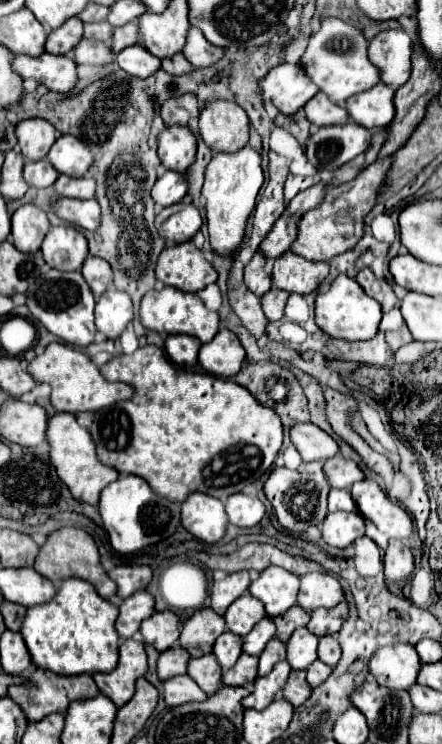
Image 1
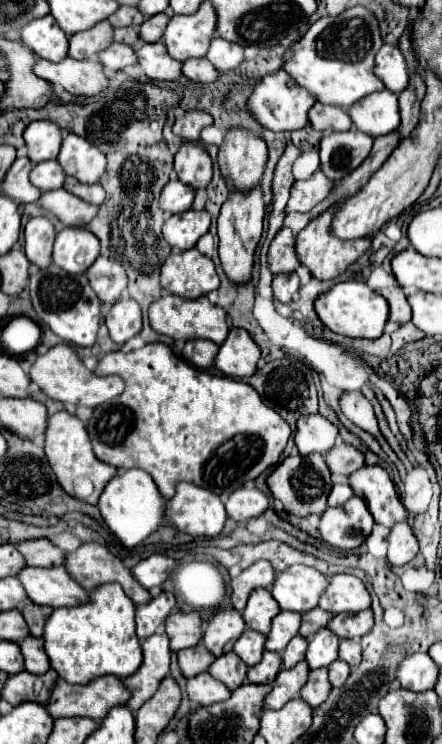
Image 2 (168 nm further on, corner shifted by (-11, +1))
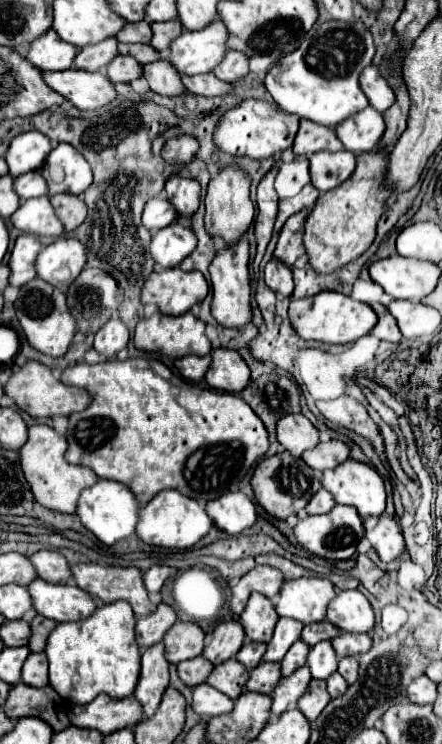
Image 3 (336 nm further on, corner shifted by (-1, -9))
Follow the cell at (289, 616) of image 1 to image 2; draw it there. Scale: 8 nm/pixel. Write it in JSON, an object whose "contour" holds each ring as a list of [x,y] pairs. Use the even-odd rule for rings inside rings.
{"contour":[[[319,607],[303,613],[303,621],[301,621],[299,635],[303,635],[303,637],[309,641],[319,629],[327,627],[327,623],[331,621],[331,617],[333,617],[333,613],[327,613],[327,611],[319,609]]]}

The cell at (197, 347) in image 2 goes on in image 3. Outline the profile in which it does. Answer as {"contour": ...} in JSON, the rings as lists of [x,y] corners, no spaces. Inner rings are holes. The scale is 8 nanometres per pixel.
{"contour":[[[185,355],[181,359],[175,359],[175,367],[179,369],[181,377],[187,381],[199,381],[209,369],[209,363],[211,363],[211,355],[205,355],[205,357]]]}

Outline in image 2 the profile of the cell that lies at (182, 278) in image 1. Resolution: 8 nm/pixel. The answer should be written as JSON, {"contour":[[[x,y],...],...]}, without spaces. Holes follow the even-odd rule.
{"contour":[[[197,249],[171,253],[161,267],[161,287],[183,299],[197,299],[219,287],[215,265]]]}

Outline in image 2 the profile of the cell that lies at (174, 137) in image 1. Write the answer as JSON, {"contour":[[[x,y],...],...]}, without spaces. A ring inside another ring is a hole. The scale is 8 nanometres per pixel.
{"contour":[[[185,143],[175,155],[175,171],[179,181],[193,189],[207,187],[211,181],[211,159],[207,151],[195,143]]]}

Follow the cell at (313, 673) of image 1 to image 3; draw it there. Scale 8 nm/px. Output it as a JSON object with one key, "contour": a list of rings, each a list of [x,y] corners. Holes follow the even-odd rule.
{"contour":[[[333,673],[333,675],[327,677],[327,691],[329,691],[331,697],[343,695],[345,693],[345,687],[347,687],[347,683],[345,683],[345,679],[339,673]]]}

